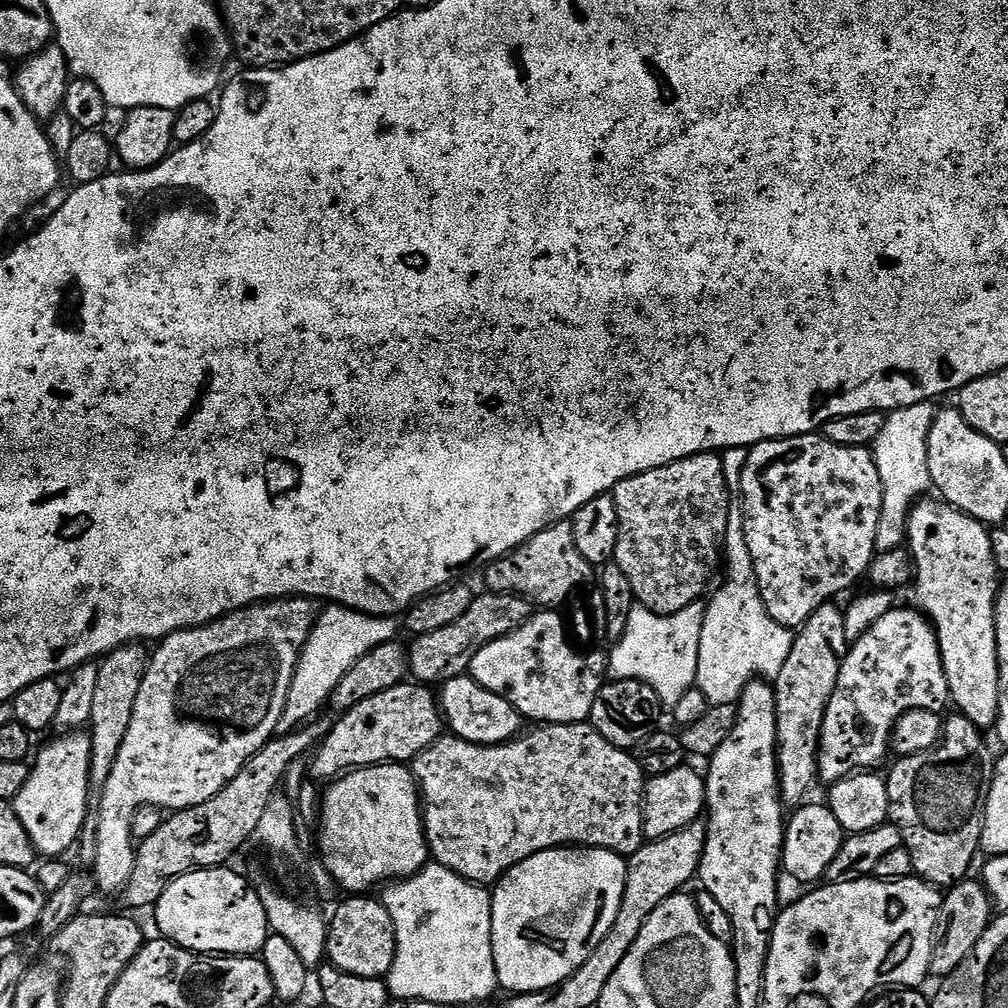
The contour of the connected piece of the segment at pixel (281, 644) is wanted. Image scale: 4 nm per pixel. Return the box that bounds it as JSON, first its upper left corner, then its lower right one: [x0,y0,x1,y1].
[94,598,318,893]

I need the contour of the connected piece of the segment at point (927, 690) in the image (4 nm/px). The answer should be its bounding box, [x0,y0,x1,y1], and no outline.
[816,606,949,786]

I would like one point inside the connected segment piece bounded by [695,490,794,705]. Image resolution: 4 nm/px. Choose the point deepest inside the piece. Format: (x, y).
(740, 642)

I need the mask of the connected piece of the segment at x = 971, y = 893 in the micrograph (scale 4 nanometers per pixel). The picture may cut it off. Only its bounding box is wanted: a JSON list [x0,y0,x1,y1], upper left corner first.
[930,878,994,978]

